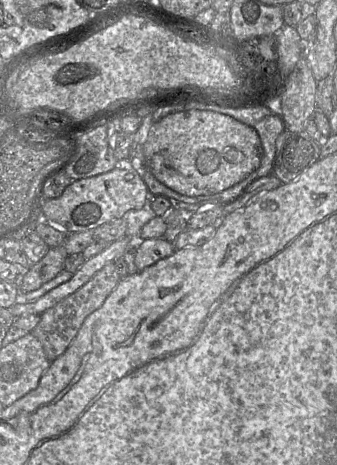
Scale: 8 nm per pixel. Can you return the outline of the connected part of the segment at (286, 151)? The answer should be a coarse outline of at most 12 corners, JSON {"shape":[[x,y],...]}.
{"shape":[[306,129],[276,140],[273,174],[284,184],[321,159]]}

